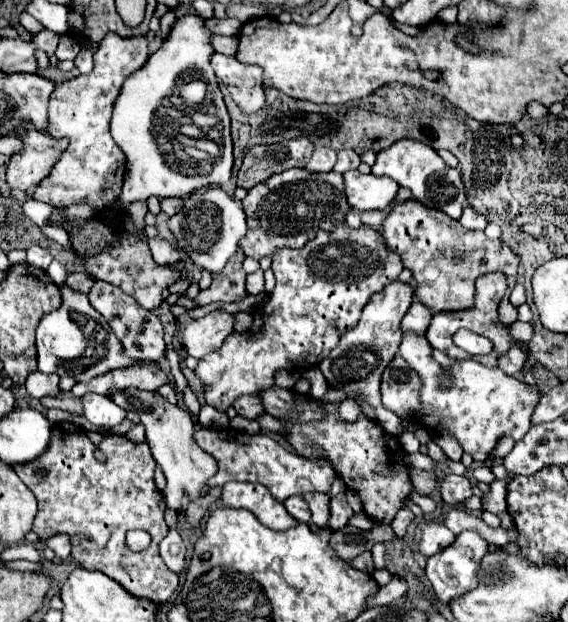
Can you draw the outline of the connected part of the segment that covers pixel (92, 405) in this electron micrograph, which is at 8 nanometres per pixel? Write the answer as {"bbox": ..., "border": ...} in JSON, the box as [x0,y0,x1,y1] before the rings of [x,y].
{"bbox":[83,393,125,428],"border":[[[89,393],[83,396],[83,416],[95,426],[115,428],[125,418],[125,410],[107,396]]]}

